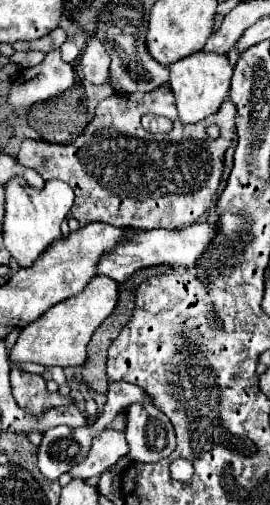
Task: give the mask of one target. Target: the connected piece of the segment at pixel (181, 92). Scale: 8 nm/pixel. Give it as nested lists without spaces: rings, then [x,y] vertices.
[[[198,51],[194,55],[188,55],[172,63],[168,71],[170,71],[170,89],[176,97],[178,113],[180,113],[180,119],[184,119],[184,123],[196,123],[200,119],[206,119],[208,115],[214,115],[222,107],[222,103],[228,99],[232,67],[226,55]]]

